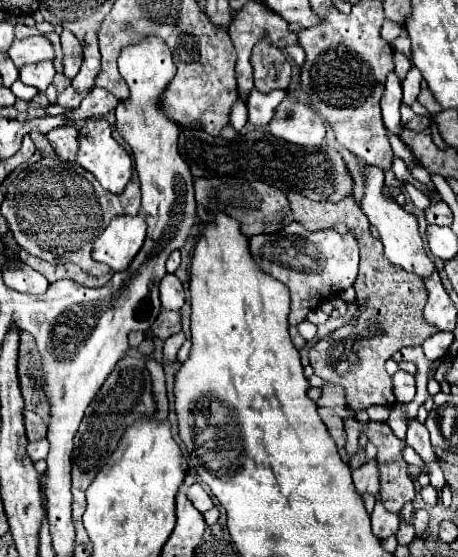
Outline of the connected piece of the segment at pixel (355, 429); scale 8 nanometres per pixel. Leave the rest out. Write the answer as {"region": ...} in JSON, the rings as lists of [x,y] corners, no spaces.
{"region":[[[349,418],[349,420],[345,420],[345,432],[347,432],[345,448],[355,448],[353,444],[357,444],[357,438],[361,434],[365,434],[369,438],[369,442],[373,442],[377,446],[377,468],[379,468],[379,480],[381,480],[379,496],[381,496],[381,502],[385,504],[385,508],[389,512],[399,514],[401,508],[407,502],[415,500],[415,486],[413,486],[413,480],[407,474],[407,464],[401,456],[401,450],[405,446],[405,442],[401,444],[401,440],[399,440],[399,444],[397,444],[397,436],[393,434],[393,430],[387,424],[381,424],[381,422],[375,424],[375,422],[359,422],[355,418]]]}

